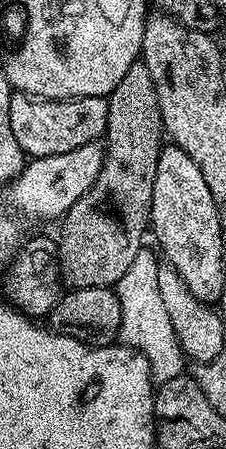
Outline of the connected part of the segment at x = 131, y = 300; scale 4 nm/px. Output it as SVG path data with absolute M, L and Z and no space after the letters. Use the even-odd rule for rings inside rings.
M143 248L135 256L135 264L127 268L127 272L116 284L117 298L121 301L121 336L120 341L138 350L149 362L149 370L153 374L154 383L182 377L181 370L187 365L187 359L181 352L181 345L175 336L175 328L171 328L171 319L167 316L163 305L163 296L159 293L159 258Z

